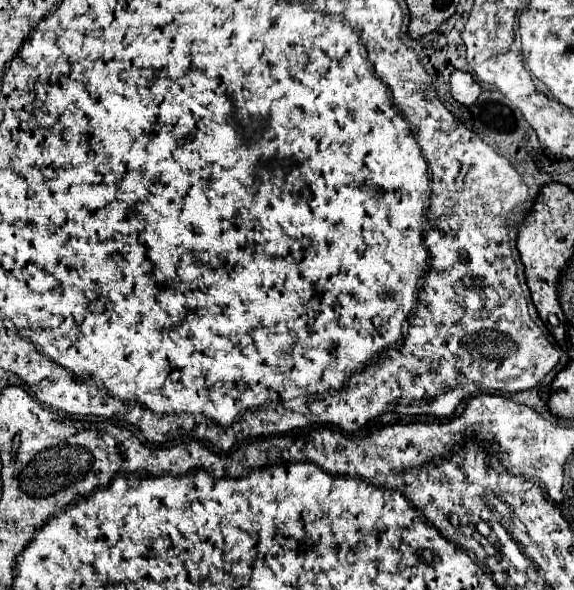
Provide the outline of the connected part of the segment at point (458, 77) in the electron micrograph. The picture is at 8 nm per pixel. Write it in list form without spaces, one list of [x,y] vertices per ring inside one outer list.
[[[454,71],[450,75],[450,93],[462,105],[472,105],[480,95],[480,85],[466,71]]]

